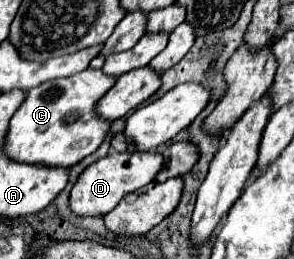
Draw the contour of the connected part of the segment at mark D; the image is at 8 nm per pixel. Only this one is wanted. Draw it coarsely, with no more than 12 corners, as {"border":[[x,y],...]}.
{"border":[[110,153],[80,173],[78,217],[112,211],[148,185],[162,153]]}

